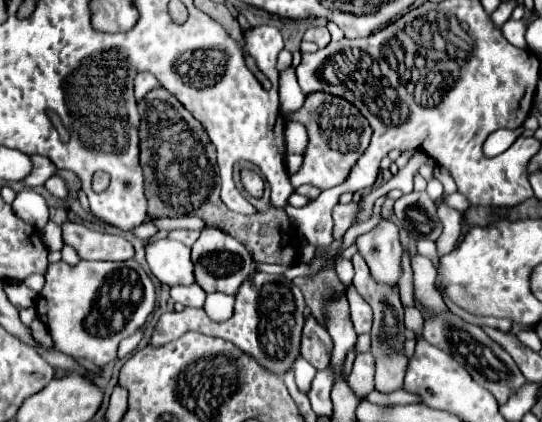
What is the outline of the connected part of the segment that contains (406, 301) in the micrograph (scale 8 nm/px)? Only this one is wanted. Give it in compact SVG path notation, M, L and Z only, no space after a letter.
M407 250L402 255L403 273L399 280L400 299L404 307L413 307L414 303L414 286L413 286L413 270L411 267L411 256Z

